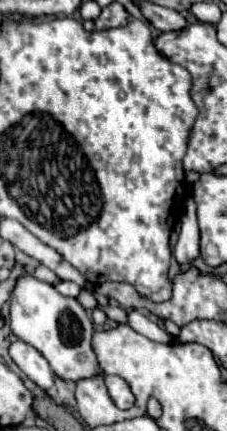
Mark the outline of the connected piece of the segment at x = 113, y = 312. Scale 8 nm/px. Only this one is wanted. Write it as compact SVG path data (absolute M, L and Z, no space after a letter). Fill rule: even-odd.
M102 306L102 310L104 310L106 316L108 316L110 320L114 320L114 322L120 322L120 324L128 322L128 312L126 312L124 308L120 308L120 306Z

